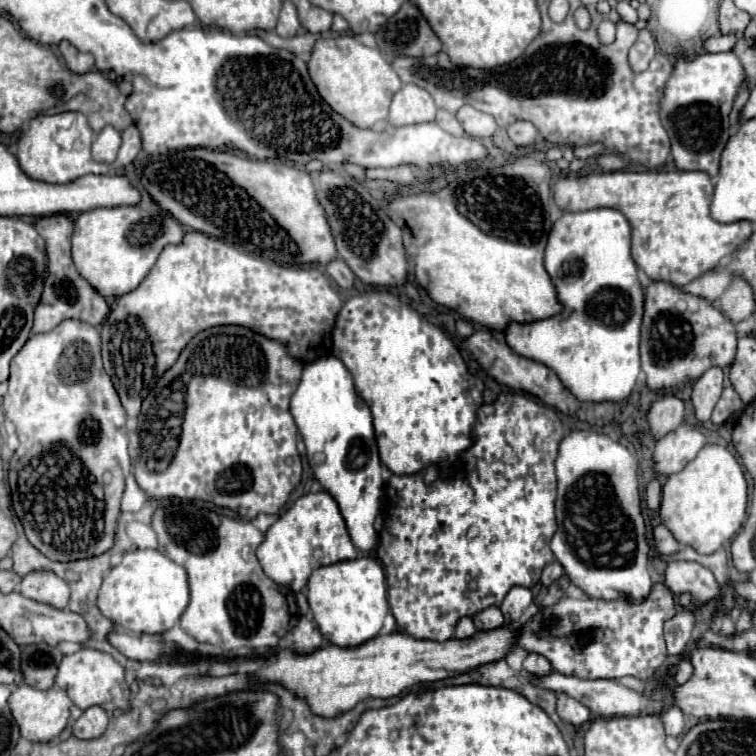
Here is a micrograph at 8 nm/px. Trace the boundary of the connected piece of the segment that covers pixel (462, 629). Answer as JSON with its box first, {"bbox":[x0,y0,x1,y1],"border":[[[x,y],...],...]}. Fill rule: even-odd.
{"bbox":[455,617,477,639],"border":[[[463,617],[463,619],[459,619],[459,623],[457,623],[455,637],[457,637],[457,639],[467,639],[467,637],[473,637],[475,631],[477,631],[477,629],[475,629],[473,621],[471,621],[469,617]]]}

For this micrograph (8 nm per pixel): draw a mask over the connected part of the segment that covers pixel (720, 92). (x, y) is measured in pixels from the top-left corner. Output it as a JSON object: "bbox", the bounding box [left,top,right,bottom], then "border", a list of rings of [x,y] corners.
{"bbox":[659,51,745,177],"border":[[[733,51],[715,55],[701,53],[695,55],[695,59],[677,57],[659,103],[661,125],[669,133],[671,153],[677,169],[703,171],[709,177],[715,177],[719,173],[719,157],[729,139],[729,113],[743,79],[745,71]]]}

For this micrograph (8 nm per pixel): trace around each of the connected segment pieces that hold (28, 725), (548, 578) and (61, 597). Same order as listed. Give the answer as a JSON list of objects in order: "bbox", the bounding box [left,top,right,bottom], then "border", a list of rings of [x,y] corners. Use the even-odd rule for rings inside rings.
[{"bbox":[9,685,71,743],"border":[[[19,685],[9,697],[9,707],[21,729],[23,739],[47,743],[47,741],[59,737],[59,733],[65,729],[67,719],[69,719],[71,699],[59,687],[51,687],[49,691],[39,691],[39,689],[31,689],[31,685]]]},{"bbox":[541,561,563,587],"border":[[[557,561],[549,563],[549,565],[543,569],[543,575],[541,575],[541,583],[543,583],[543,587],[549,587],[549,585],[555,583],[561,575],[563,575],[563,567],[561,567]]]},{"bbox":[19,571,69,609],"border":[[[35,571],[23,577],[19,593],[37,603],[65,609],[69,603],[69,585],[51,571]]]}]

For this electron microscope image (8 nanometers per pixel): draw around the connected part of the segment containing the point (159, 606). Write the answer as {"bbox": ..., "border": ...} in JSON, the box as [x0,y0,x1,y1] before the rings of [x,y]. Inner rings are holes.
{"bbox":[99,549,189,635],"border":[[[137,549],[123,555],[123,561],[109,571],[99,589],[99,611],[127,633],[159,635],[179,623],[189,605],[187,573],[167,555],[153,549]]]}

